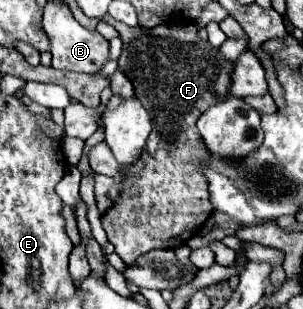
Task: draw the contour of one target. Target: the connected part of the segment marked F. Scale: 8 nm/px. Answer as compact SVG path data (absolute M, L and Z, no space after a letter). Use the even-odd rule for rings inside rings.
M120 22L112 24L124 42L124 50L118 60L118 68L132 82L136 98L148 110L152 118L152 132L146 146L142 148L140 158L124 168L120 182L120 198L112 204L110 210L102 214L102 226L108 234L108 240L116 246L116 254L126 262L136 262L140 254L146 254L154 248L178 248L186 244L192 236L198 234L202 224L214 212L208 198L208 180L202 174L202 166L210 160L210 152L204 148L204 142L196 130L196 120L214 104L222 102L230 88L230 74L234 64L226 60L218 48L212 48L206 40L198 38L194 24L190 26L156 26L156 28L130 28Z

